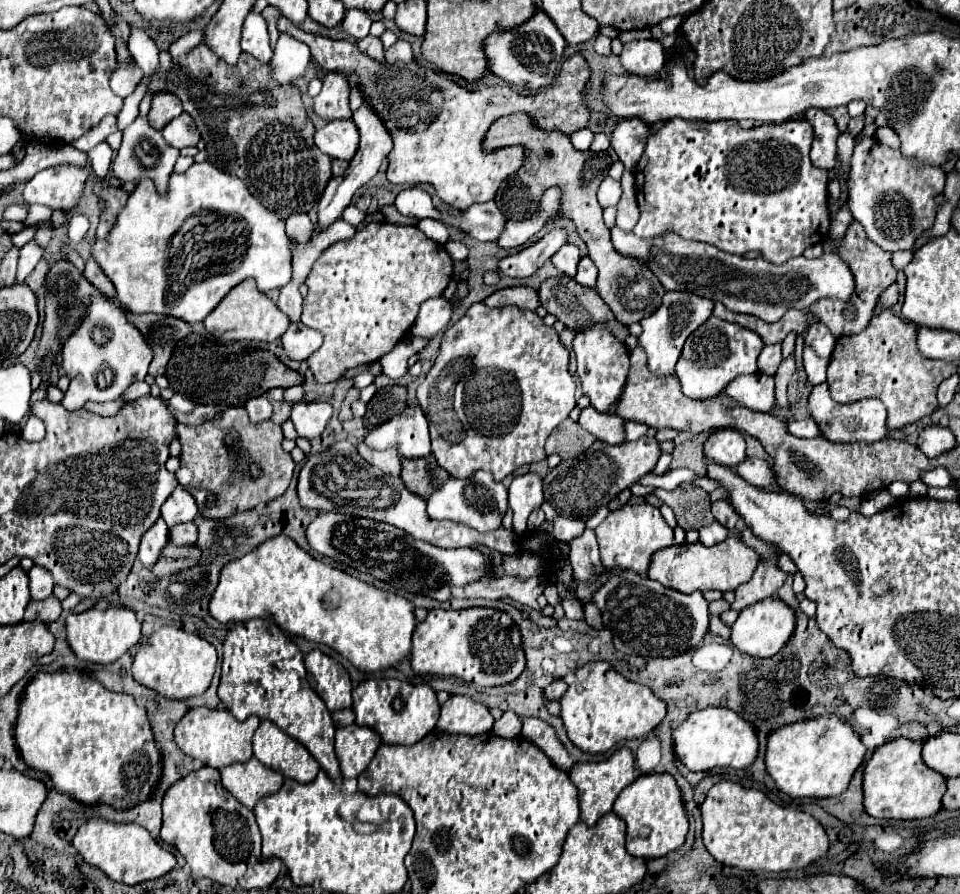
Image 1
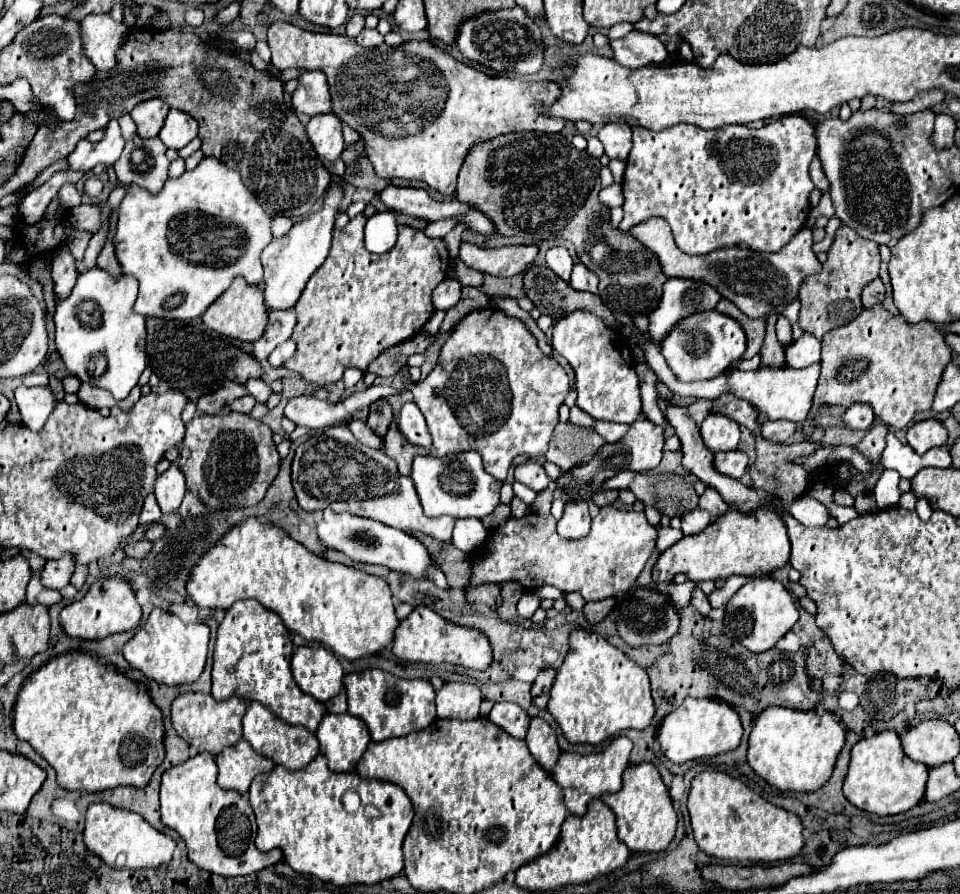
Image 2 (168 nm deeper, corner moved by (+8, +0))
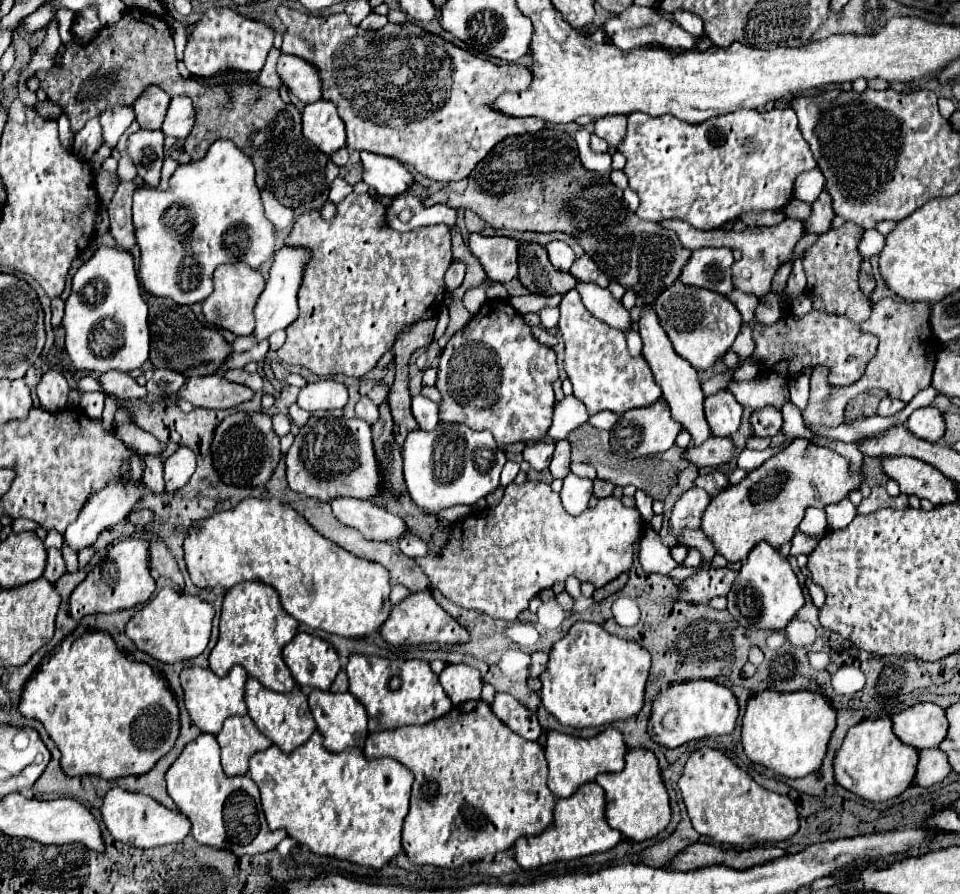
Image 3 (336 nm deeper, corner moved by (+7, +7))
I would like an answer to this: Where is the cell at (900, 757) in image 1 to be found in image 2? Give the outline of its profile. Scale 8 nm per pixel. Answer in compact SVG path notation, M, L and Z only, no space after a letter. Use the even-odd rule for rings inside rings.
M880 731L862 737L850 751L850 765L844 777L844 797L862 811L874 815L896 815L916 807L924 799L928 767L904 755L900 737L894 731Z

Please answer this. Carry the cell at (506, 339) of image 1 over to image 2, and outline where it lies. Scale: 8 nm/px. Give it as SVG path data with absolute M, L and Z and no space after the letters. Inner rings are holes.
M488 307L468 313L452 329L432 373L424 381L412 383L410 391L414 393L414 403L426 417L436 455L474 447L484 457L486 471L504 481L514 457L528 455L536 459L548 451L550 435L558 423L558 407L564 403L570 383L560 363L538 349L534 335L522 321L508 317L496 307Z

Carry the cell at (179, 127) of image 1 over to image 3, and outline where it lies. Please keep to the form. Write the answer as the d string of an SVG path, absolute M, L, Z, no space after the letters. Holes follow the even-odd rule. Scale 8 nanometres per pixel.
M173 96L163 122L163 134L173 136L177 140L185 140L193 126L195 126L195 108L191 98Z

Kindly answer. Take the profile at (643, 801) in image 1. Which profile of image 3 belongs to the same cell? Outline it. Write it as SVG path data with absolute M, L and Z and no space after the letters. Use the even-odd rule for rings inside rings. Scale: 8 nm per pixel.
M637 748L625 754L625 768L619 774L599 774L595 782L605 790L607 796L607 822L629 840L649 840L663 832L671 822L671 808L667 788L661 778L661 770L653 752Z

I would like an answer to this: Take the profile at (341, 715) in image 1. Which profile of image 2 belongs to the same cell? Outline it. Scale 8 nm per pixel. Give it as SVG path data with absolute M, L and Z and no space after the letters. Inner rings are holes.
M342 689L336 697L328 699L326 709L328 709L328 713L344 713L346 711L346 691Z

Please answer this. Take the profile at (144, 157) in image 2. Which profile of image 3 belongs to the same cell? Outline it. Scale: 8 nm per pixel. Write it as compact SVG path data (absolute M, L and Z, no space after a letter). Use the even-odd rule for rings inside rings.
M139 130L129 136L127 140L127 156L133 160L137 168L137 176L145 180L147 186L155 188L161 178L161 166L163 166L163 132L161 130Z

